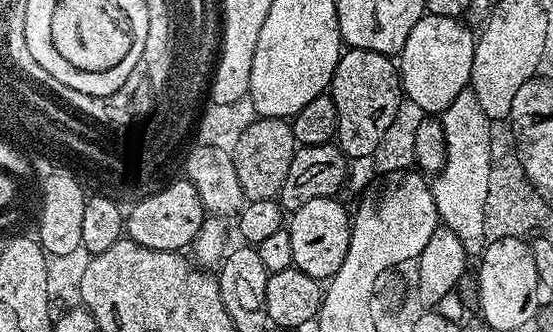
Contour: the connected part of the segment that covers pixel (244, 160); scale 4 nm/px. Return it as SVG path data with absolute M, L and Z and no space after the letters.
M256 117L254 121L246 123L231 150L233 168L237 168L237 180L247 202L278 199L281 184L285 184L285 176L289 176L289 164L293 164L293 156L297 149L293 128L286 118Z

